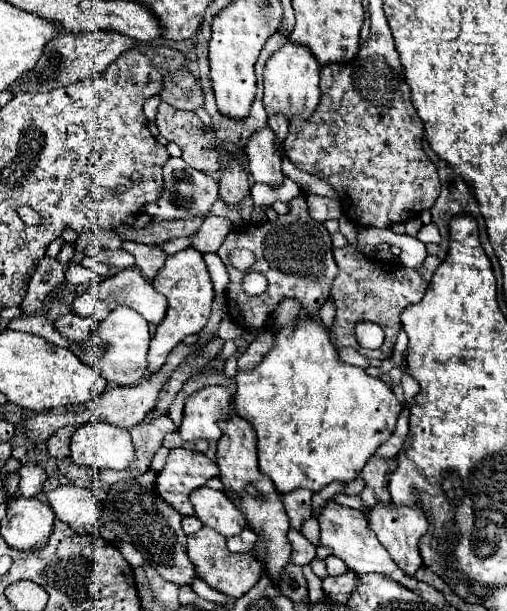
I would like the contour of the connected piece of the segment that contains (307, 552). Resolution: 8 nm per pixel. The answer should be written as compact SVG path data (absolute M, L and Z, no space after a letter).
M288 530L288 540L292 544L292 558L290 558L290 562L292 564L300 564L300 566L310 564L314 554L316 554L316 546L310 544L300 530Z

